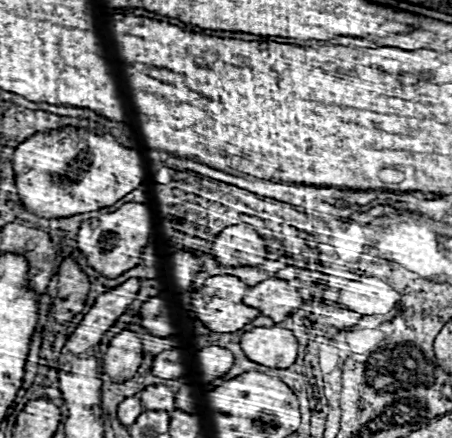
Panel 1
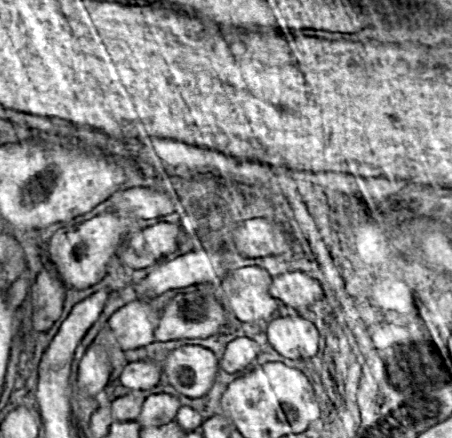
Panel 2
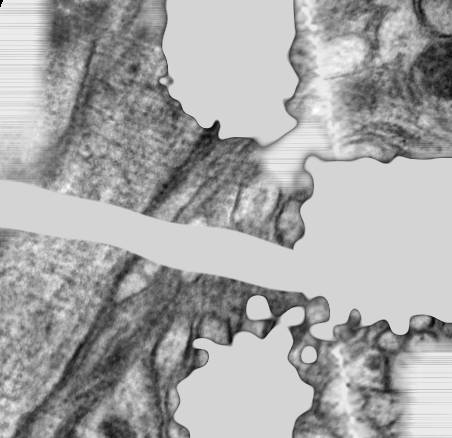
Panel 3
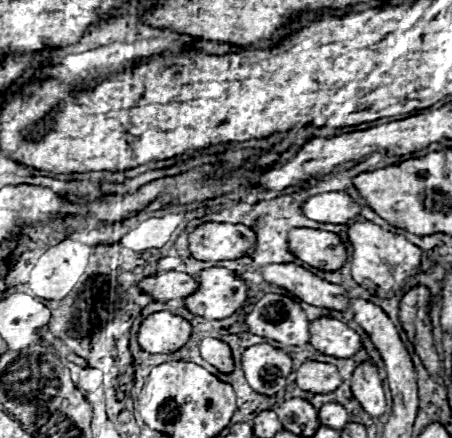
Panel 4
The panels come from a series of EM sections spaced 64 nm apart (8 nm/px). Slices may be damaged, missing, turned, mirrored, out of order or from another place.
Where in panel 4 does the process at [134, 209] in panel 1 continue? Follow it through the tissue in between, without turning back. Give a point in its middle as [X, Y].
[382, 261]

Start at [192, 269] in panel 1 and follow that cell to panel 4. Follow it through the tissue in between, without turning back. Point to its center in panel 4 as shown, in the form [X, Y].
[314, 291]

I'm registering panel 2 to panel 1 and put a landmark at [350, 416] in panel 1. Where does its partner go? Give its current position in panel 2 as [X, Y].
[369, 410]

